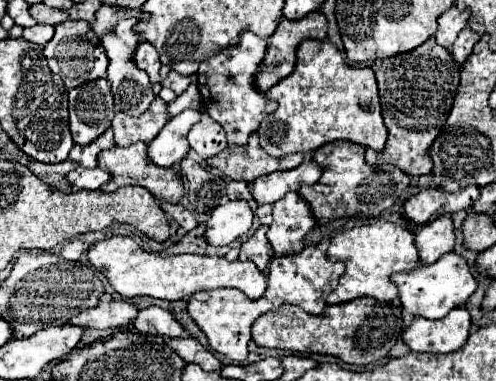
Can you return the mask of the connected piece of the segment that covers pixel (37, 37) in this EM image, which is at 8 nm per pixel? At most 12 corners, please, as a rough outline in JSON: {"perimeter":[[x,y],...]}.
{"perimeter":[[36,24],[24,28],[22,38],[32,44],[44,46],[54,28]]}

